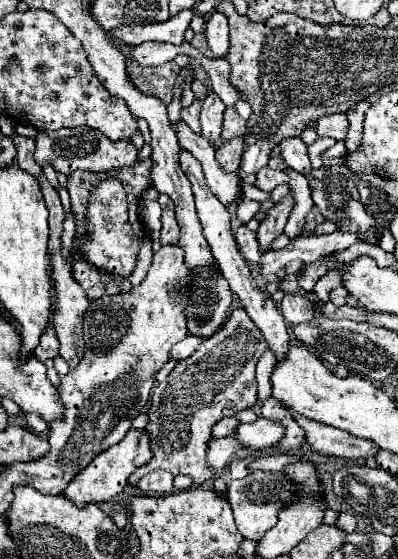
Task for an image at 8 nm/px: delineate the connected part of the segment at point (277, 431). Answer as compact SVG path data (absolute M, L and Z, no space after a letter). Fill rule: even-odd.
M258 418L252 424L240 424L236 438L248 448L262 450L274 446L282 438L282 426L278 426L278 422L270 422L268 418Z

